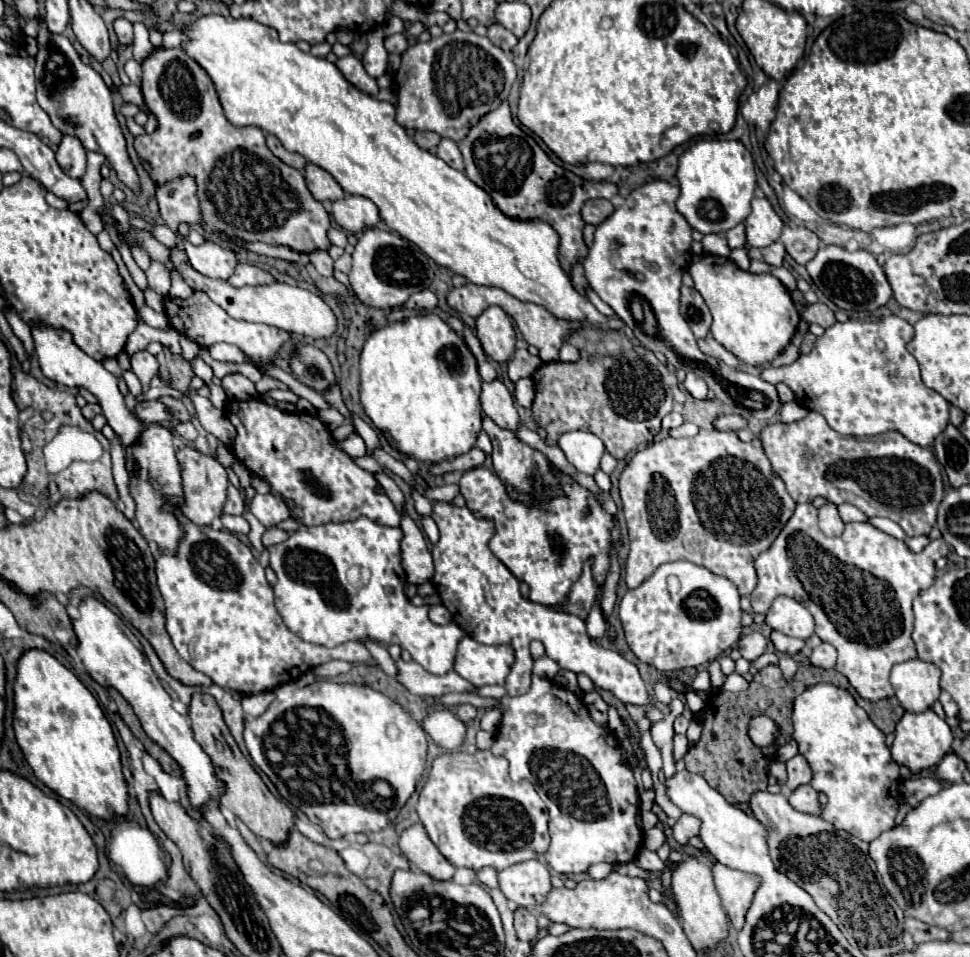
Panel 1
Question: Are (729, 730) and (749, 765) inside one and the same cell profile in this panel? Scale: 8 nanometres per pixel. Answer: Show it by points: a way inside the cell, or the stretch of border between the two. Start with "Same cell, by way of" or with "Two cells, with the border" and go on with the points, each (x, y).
Same cell, by way of (748, 758)

